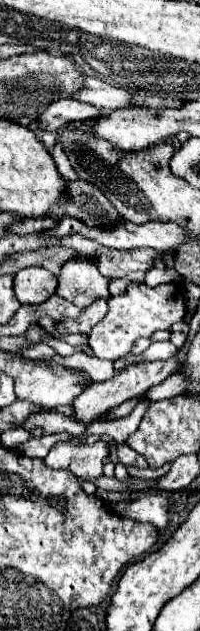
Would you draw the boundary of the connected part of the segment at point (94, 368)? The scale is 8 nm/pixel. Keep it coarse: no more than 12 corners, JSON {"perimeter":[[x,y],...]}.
{"perimeter":[[83,352],[39,358],[86,372],[95,382],[114,375],[114,362]]}

